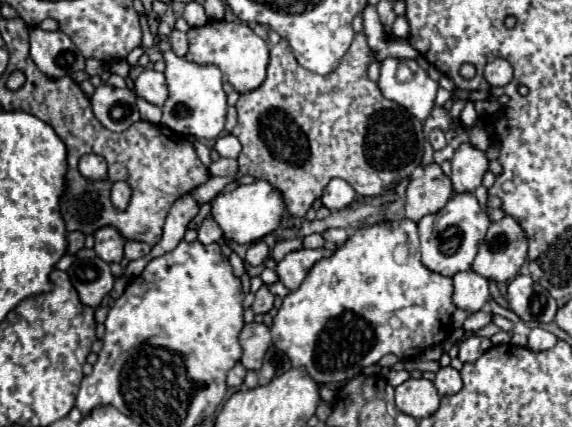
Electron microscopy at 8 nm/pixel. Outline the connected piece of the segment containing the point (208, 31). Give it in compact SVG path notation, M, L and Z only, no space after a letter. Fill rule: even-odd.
M210 21L202 27L190 29L188 43L190 43L190 49L188 49L186 59L198 65L216 65L222 71L222 79L228 81L238 93L250 93L258 89L266 79L270 47L246 23Z

